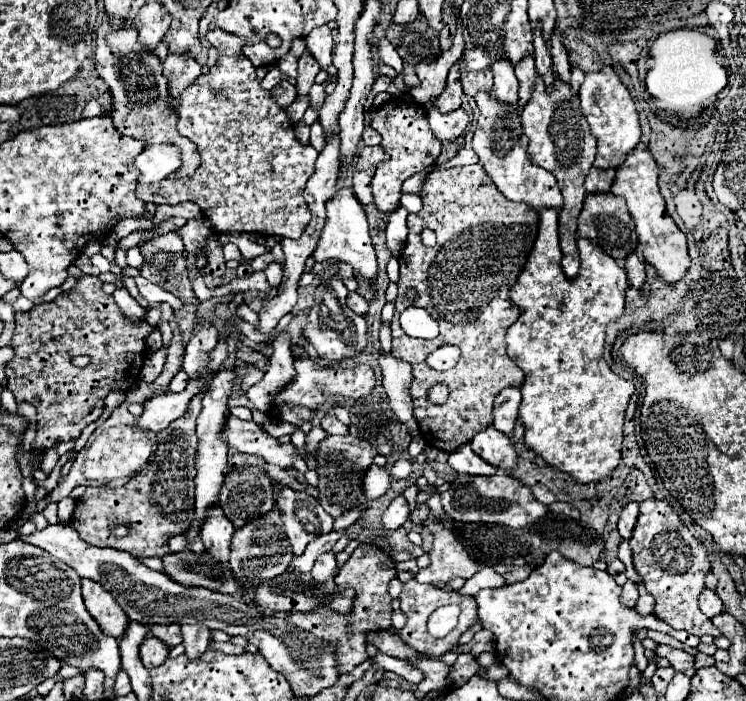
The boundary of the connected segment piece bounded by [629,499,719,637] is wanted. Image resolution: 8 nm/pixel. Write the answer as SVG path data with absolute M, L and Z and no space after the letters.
M645 499L639 503L639 507L639 517L629 545L633 553L635 571L639 573L647 591L655 599L653 615L669 623L673 629L683 629L697 637L705 633L719 637L719 629L715 629L711 619L703 615L697 603L699 593L705 589L703 579L709 571L705 545L689 533L689 529L681 523L677 513L665 501Z

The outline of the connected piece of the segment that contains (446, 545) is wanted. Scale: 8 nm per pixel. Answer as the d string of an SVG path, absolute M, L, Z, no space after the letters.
M437 525L435 541L427 553L431 563L425 569L419 569L415 581L419 583L449 583L453 577L471 578L478 571L478 563L473 560L463 545L451 535L451 531Z

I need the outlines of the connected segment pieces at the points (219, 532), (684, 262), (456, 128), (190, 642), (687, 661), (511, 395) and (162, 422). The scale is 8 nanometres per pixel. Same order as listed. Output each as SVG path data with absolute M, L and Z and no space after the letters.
M213 507L201 527L201 541L205 545L205 551L215 557L215 561L227 561L229 559L229 545L235 529L231 521L223 515L219 507Z
M635 149L629 153L625 163L617 169L617 177L613 181L611 193L617 197L623 197L627 201L639 243L643 247L645 263L653 265L657 275L665 283L671 283L671 285L677 283L687 273L687 269L691 265L691 257L687 253L685 233L673 223L671 215L665 209L665 199L657 185L657 165L647 149Z
M463 107L451 111L451 113L445 113L445 115L431 109L427 115L429 115L431 131L435 133L437 139L441 139L441 143L447 143L447 141L453 141L455 137L459 137L469 123L467 113L465 113Z
M183 625L183 647L189 661L199 659L209 645L209 629L205 625Z
M657 645L655 655L669 659L669 663L675 667L675 671L685 671L689 667L695 667L695 657L683 649L673 649L669 645Z
M519 387L501 389L499 395L495 397L493 425L495 425L499 431L503 431L505 435L511 435L511 431L513 431L519 405L521 405L521 389L519 389Z
M189 381L189 385L179 393L165 393L161 397L151 397L143 403L143 413L137 417L137 425L151 433L163 431L171 421L179 419L187 411L189 399L199 391L201 383Z

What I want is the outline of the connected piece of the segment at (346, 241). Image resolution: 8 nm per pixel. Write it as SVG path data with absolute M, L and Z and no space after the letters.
M347 187L339 189L337 195L327 203L327 221L325 227L321 231L317 249L313 251L315 261L325 261L325 259L341 259L343 263L351 265L353 275L357 279L363 281L377 281L377 257L375 257L375 249L369 237L369 227L367 227L367 219L365 219L365 211L361 207L361 203L357 201L355 193Z

